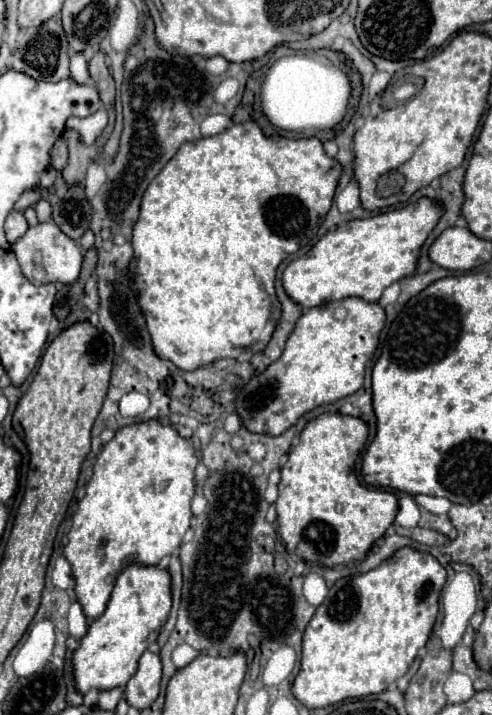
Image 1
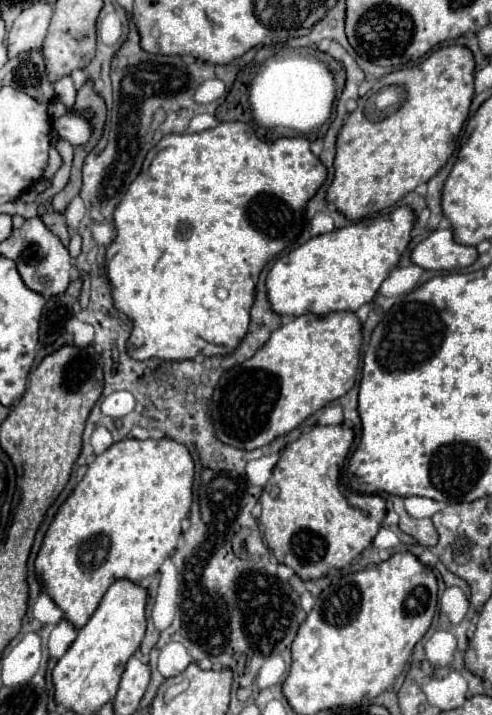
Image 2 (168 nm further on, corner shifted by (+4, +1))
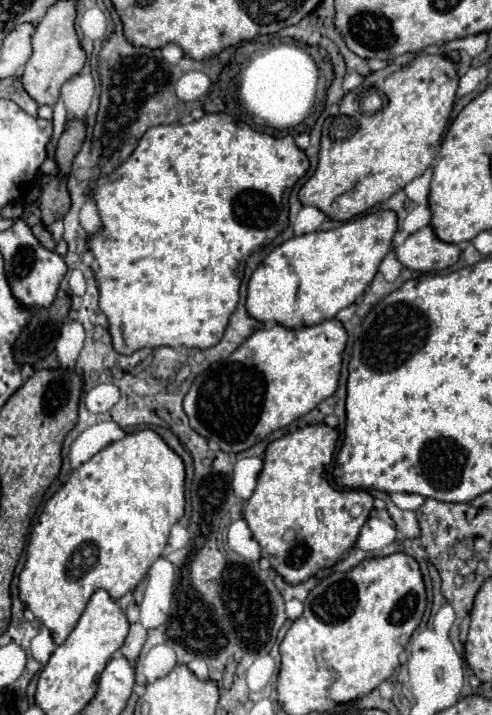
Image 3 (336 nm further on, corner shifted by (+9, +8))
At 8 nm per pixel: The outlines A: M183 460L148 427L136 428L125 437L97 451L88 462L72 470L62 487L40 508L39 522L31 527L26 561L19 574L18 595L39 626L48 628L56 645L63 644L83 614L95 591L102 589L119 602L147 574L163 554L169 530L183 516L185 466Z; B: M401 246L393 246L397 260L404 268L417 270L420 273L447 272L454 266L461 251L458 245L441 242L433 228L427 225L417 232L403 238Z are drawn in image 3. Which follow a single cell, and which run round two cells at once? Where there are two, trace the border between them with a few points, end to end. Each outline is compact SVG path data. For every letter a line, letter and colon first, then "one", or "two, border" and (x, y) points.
A: one
B: one

